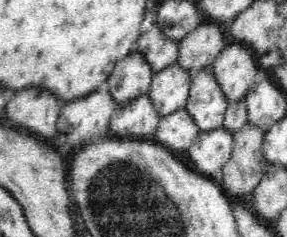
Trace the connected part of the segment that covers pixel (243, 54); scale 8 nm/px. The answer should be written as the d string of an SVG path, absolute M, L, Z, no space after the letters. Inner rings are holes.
M241 42L225 46L213 67L217 84L229 104L242 101L257 83L257 59Z

